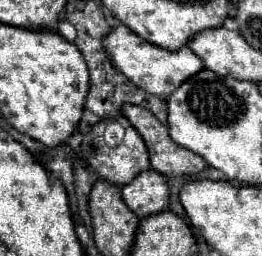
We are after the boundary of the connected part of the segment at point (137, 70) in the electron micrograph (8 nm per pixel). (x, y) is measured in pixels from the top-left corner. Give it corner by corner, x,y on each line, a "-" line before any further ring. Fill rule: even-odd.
123,24
113,28
113,32
103,42
111,62
115,64
115,68
119,68
119,72
123,72
131,82
135,82
143,90
161,98
167,98
169,94
173,94
173,90
179,88
179,84
183,84
185,80
195,76
195,72
201,72
205,68
203,60
197,58
189,46
183,46
177,52
169,52
165,48
153,46
151,42
143,40

